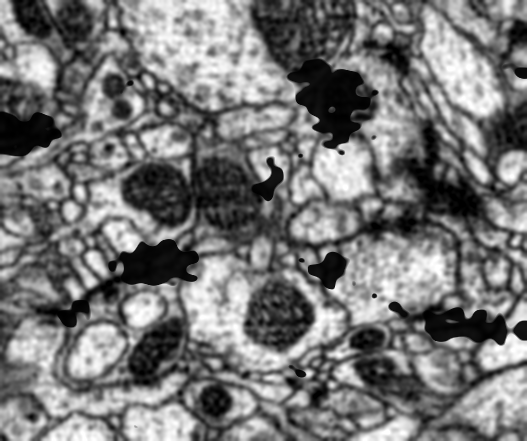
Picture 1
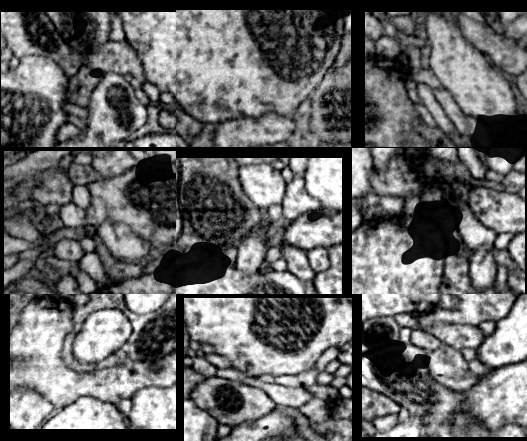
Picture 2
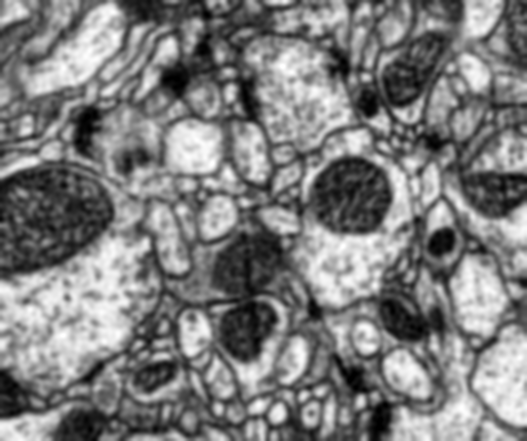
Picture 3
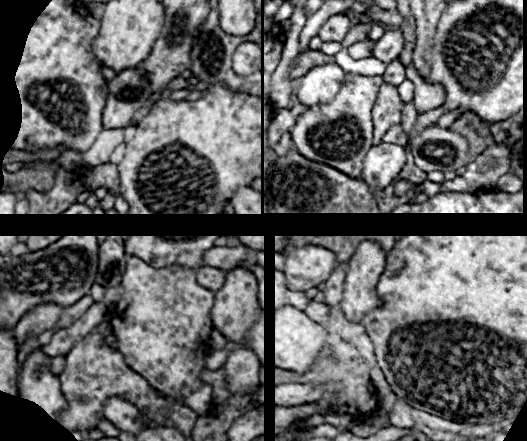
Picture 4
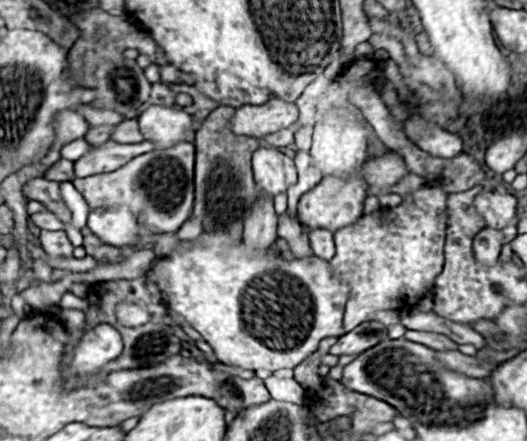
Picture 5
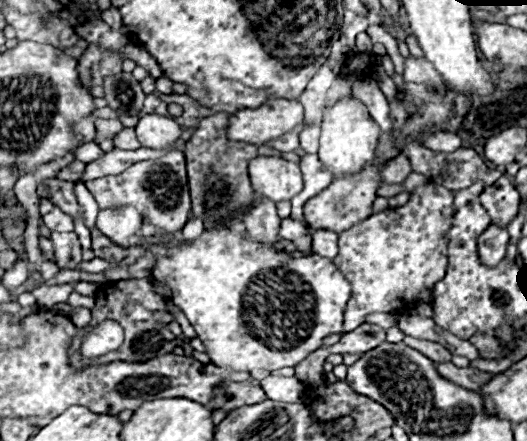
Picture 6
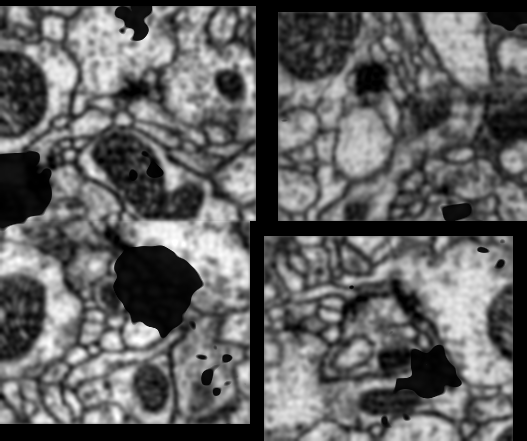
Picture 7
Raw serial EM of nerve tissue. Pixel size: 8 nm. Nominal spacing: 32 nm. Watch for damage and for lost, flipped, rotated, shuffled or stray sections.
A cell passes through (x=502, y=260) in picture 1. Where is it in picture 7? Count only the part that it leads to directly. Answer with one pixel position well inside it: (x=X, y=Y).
(x=222, y=27)

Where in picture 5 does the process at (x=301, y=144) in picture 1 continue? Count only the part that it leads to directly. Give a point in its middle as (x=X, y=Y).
(x=303, y=138)

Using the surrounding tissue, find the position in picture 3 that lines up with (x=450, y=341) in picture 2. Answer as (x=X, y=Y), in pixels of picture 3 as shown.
(x=368, y=31)

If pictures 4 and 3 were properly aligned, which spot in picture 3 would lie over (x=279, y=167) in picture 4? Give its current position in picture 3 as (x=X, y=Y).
(x=275, y=269)

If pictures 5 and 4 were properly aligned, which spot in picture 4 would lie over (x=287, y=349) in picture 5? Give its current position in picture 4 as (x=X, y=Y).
(x=138, y=171)

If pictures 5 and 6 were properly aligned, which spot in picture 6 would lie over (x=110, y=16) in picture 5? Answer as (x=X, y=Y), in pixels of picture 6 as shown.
(x=111, y=29)

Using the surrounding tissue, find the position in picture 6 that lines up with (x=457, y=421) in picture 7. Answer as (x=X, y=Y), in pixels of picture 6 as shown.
(x=208, y=406)

